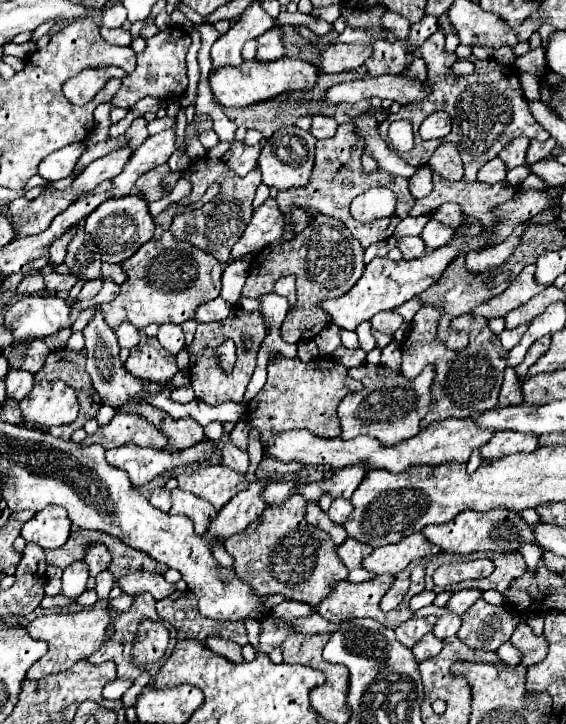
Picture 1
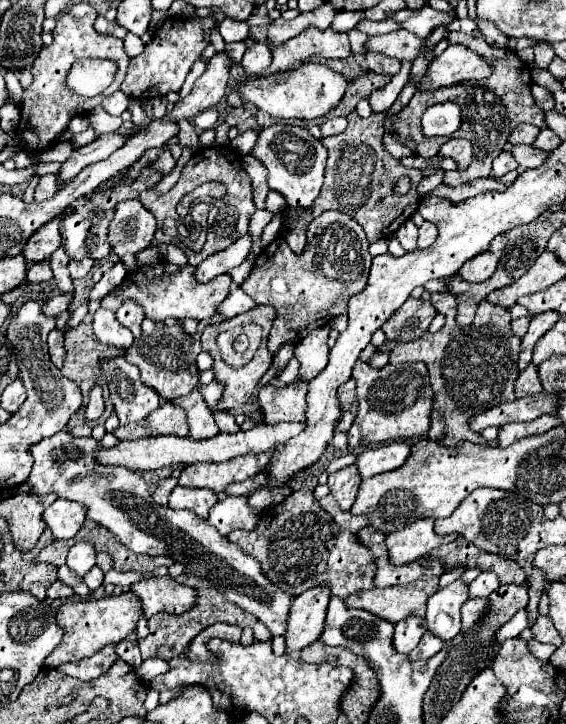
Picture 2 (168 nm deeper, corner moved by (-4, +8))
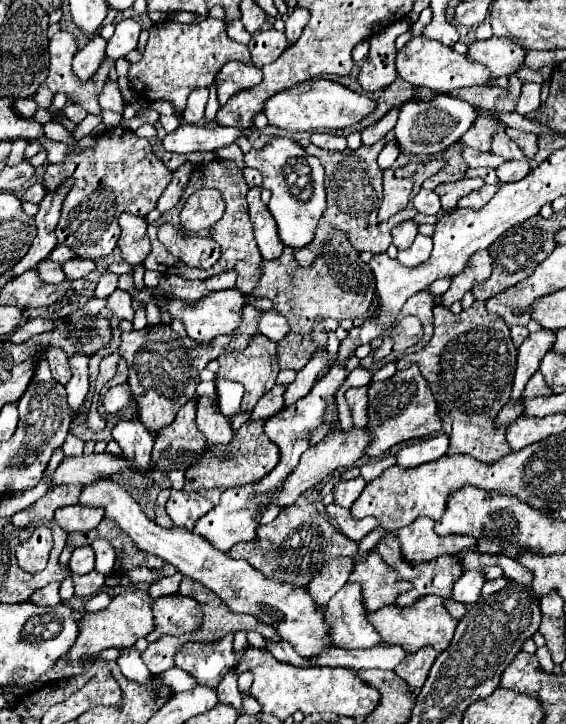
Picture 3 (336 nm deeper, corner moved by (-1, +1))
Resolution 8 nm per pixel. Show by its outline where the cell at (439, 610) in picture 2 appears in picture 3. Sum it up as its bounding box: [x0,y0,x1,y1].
[453,569,485,603]

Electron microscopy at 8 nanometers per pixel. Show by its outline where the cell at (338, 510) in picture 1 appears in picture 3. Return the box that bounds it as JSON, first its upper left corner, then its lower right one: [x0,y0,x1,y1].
[335,477,367,509]

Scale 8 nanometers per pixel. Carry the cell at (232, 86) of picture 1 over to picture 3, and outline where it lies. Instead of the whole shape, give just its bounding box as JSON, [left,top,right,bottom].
[263,79,377,131]

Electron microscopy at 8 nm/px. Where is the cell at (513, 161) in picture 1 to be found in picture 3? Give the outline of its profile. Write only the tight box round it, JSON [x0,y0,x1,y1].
[507,127,537,159]

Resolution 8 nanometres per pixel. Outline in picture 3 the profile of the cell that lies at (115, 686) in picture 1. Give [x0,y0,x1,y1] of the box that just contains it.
[163,667,197,693]

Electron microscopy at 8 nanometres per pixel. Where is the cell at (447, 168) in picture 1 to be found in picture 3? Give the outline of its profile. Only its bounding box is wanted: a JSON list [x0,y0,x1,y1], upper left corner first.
[463,147,505,167]

